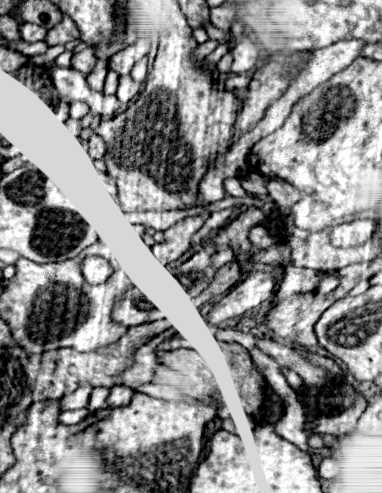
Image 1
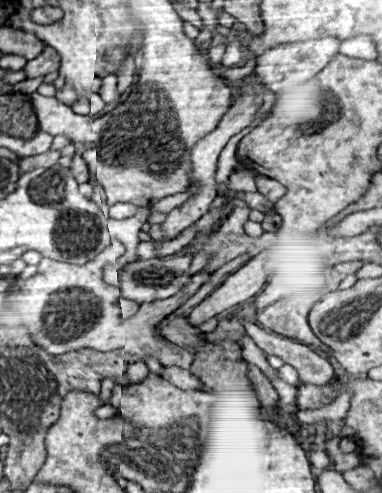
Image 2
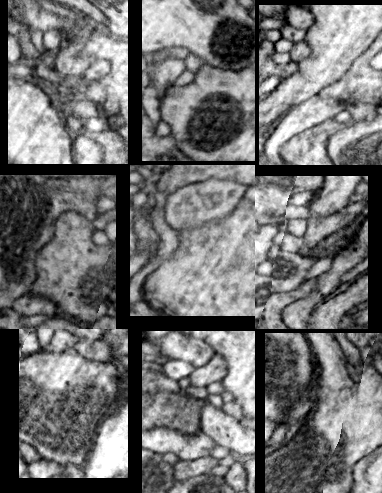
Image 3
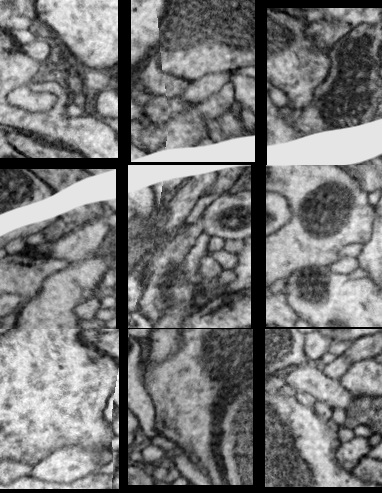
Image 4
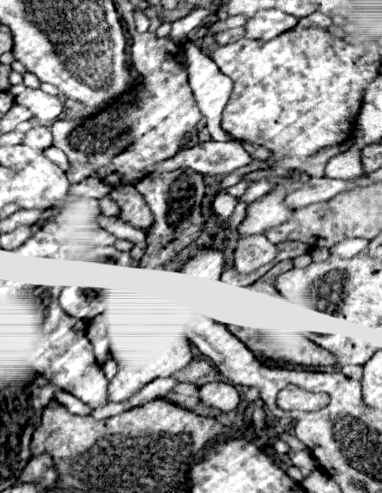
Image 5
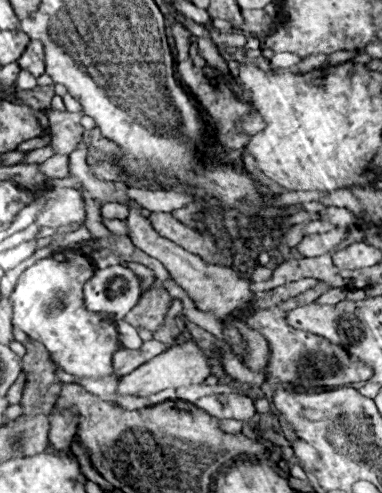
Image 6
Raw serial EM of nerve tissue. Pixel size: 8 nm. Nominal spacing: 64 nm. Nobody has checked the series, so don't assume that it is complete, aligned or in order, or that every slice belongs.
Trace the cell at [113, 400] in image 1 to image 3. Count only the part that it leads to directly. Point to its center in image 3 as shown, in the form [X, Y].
[45, 334]

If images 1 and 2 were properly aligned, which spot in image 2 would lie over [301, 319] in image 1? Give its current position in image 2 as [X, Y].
[292, 312]

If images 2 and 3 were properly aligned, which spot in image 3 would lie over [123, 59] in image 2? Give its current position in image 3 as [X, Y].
[287, 398]

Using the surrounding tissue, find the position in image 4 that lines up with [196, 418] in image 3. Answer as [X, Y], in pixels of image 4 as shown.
[359, 405]

